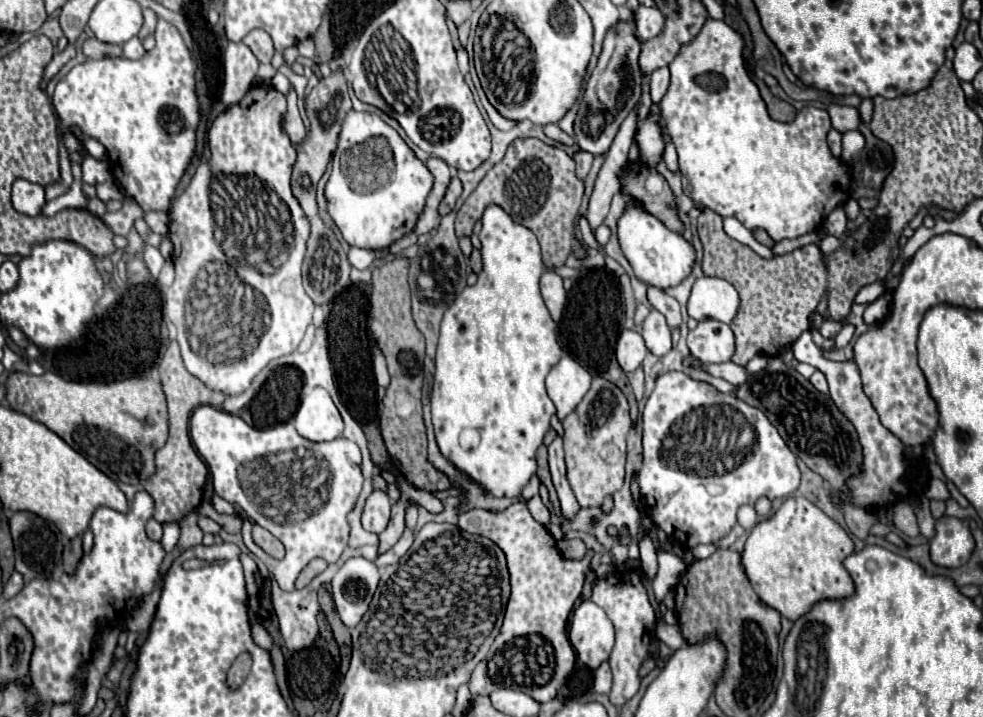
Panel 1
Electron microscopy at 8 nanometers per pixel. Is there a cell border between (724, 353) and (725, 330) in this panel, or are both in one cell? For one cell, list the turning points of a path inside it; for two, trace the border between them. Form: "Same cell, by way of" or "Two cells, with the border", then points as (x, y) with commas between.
Same cell, by way of (722, 342)

